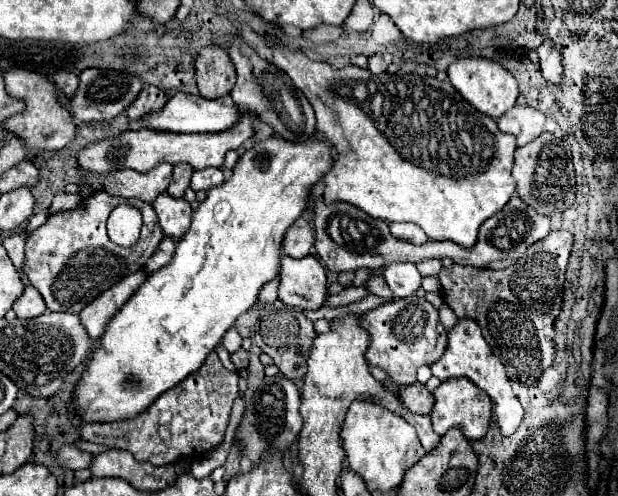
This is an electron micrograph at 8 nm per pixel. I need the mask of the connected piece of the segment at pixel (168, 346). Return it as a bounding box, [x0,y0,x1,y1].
[75,138,331,424]

